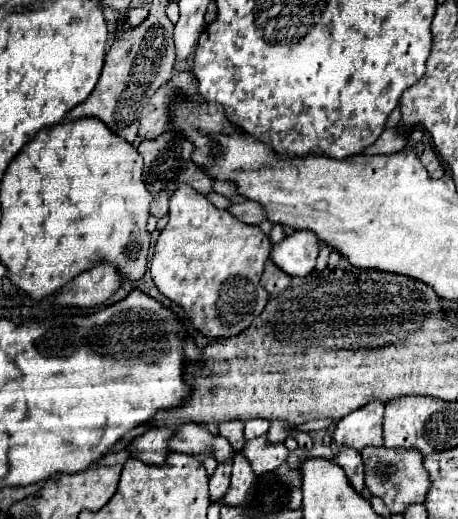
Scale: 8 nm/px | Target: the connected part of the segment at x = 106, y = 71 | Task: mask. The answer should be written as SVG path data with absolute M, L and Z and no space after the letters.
M148 18L144 24L120 32L120 36L114 40L104 56L104 68L96 88L92 90L88 100L80 102L76 108L72 108L72 112L68 112L68 120L98 118L114 134L132 142L138 134L138 120L144 104L148 104L150 96L172 78L172 68L176 60L172 28L174 24L170 20L164 24Z

